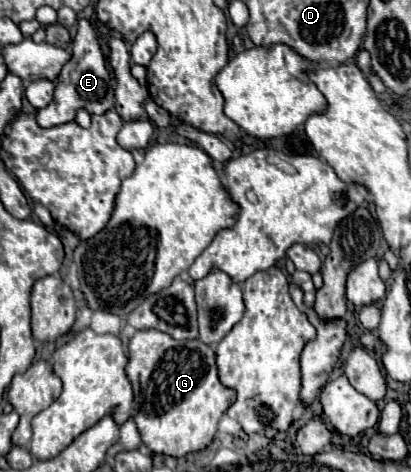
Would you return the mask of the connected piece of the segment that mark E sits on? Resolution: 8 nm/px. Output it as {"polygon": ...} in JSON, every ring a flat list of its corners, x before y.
{"polygon":[[86,18,78,20,78,32,76,32,76,38,72,40,70,48,72,48,72,58,64,64,60,76,56,78,54,100,46,108,38,110,38,114,36,114,38,124,42,128,72,122,80,108,84,108,88,114,104,114,114,108,116,82,106,66,106,58,102,54,100,42,96,38,96,32,94,32,94,26,90,20,86,20]]}

